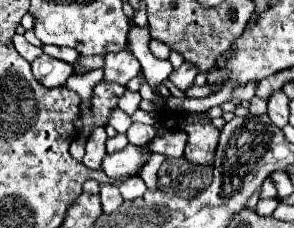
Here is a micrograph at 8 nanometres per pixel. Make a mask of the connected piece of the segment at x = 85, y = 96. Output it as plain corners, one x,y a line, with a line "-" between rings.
96,69
84,75
71,75
64,84
64,87
76,91
81,98
80,109
85,115
90,112
90,99
93,88
104,76
103,69

